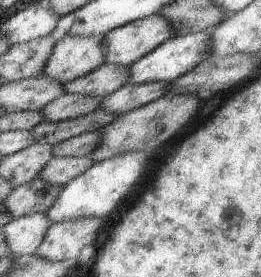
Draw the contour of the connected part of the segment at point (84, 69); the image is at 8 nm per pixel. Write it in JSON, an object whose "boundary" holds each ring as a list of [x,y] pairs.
{"boundary":[[[66,35],[55,43],[43,73],[67,85],[94,72],[104,61],[103,36],[85,38]]]}

